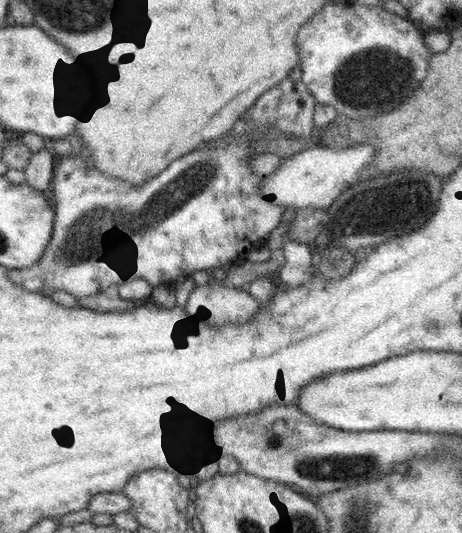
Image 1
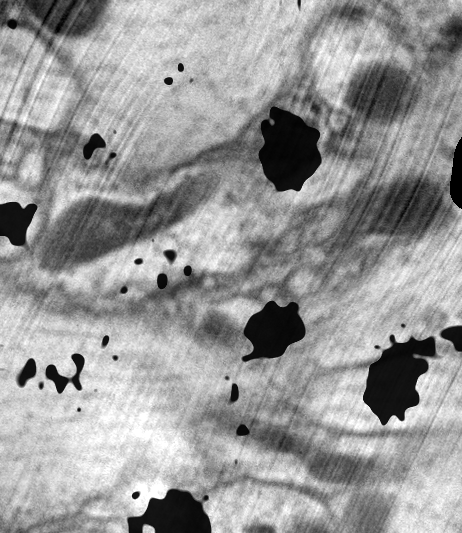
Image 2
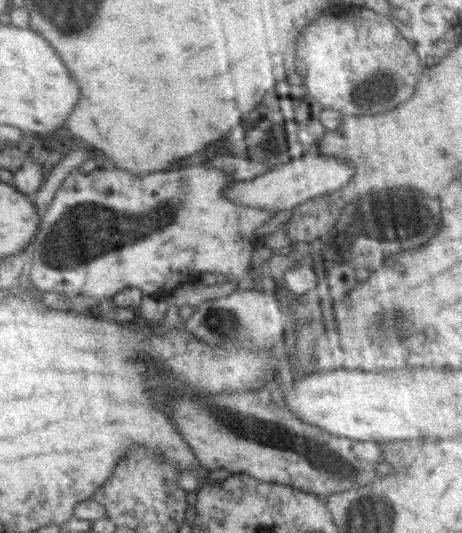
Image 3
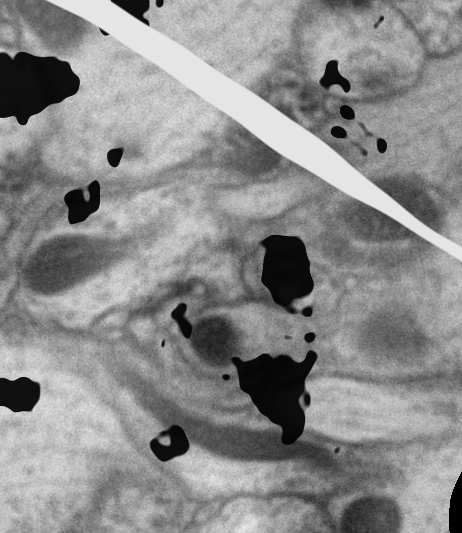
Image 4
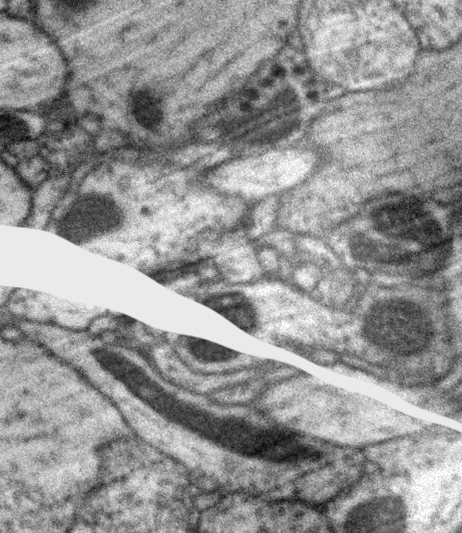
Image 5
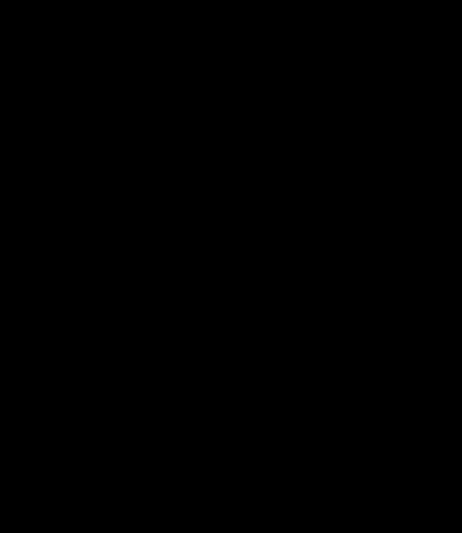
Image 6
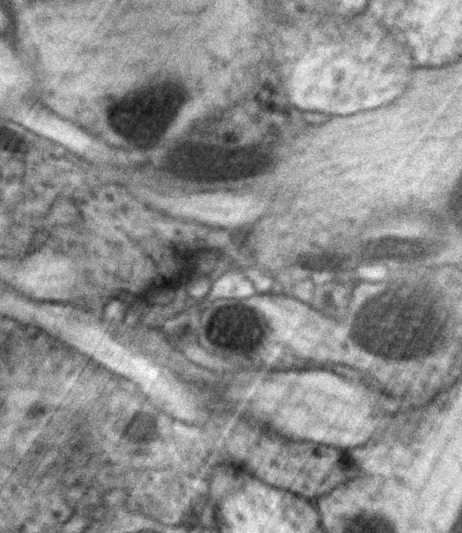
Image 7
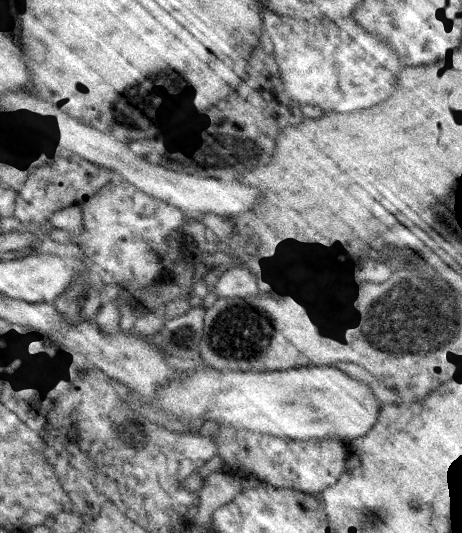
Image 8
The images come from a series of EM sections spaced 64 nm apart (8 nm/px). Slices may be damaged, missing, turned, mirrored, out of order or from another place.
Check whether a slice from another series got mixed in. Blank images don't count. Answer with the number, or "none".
none

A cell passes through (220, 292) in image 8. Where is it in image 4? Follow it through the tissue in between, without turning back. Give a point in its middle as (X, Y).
(131, 250)

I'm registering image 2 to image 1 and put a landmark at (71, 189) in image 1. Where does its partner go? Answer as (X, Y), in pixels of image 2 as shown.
(67, 184)

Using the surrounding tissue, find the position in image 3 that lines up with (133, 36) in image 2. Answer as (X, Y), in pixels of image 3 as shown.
(129, 31)

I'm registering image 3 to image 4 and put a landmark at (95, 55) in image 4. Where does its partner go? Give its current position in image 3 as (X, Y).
(103, 40)

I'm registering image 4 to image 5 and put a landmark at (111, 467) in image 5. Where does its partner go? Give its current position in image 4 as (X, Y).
(105, 483)

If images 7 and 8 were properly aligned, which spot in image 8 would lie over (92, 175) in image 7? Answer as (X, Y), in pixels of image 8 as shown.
(96, 173)

